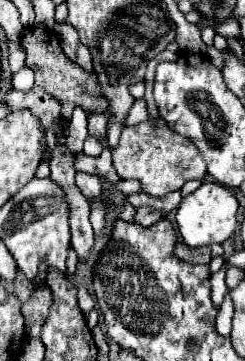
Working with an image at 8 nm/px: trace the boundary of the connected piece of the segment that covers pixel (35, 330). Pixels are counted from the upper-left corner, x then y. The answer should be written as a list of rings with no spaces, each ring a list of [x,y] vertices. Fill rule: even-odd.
[[[43,284],[41,288],[37,288],[31,298],[21,306],[21,314],[25,318],[25,332],[27,336],[39,338],[41,334],[41,324],[45,322],[47,314],[49,314],[49,306],[51,306],[51,292],[47,290],[47,286]]]

